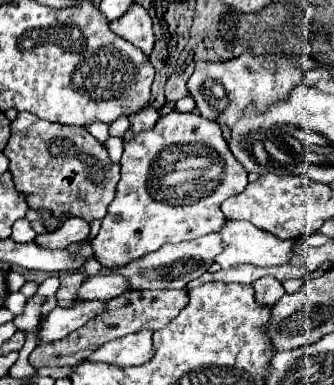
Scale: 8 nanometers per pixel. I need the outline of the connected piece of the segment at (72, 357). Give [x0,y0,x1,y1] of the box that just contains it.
[28,289,188,369]

